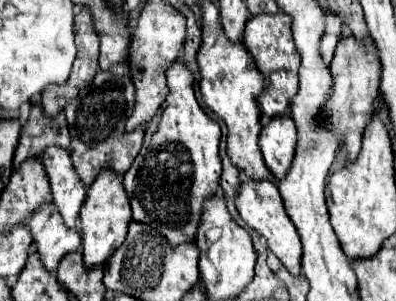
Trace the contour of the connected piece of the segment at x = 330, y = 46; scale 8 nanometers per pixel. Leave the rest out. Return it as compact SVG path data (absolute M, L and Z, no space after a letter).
M324 33L322 35L322 39L320 39L320 55L322 55L322 61L326 65L330 65L336 45L338 45L338 37L336 35L332 35L332 33Z

